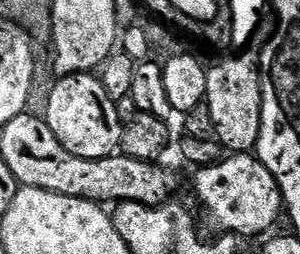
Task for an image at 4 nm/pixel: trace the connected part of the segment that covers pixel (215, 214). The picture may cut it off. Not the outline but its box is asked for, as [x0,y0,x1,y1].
[193,153,283,238]

